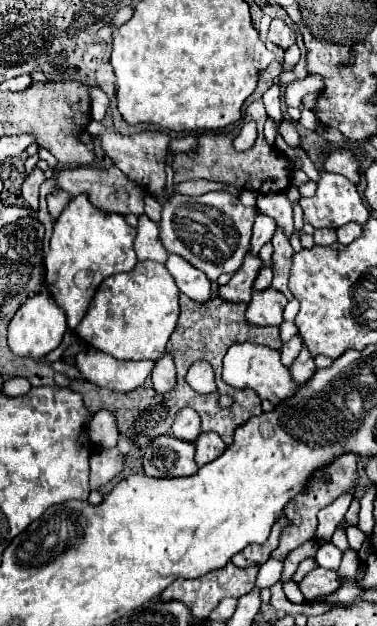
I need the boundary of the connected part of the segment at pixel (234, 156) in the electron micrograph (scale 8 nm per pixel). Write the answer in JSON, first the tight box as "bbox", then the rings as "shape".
{"bbox":[174,101,292,193],"shape":[[[254,101],[246,107],[246,113],[242,117],[242,125],[248,121],[256,121],[258,125],[258,137],[256,143],[246,149],[246,151],[236,151],[232,141],[240,131],[240,125],[234,131],[224,131],[224,133],[202,133],[198,137],[198,157],[192,159],[186,153],[176,153],[174,155],[174,183],[182,183],[182,181],[190,181],[190,179],[210,179],[210,181],[222,181],[222,183],[232,183],[236,187],[242,189],[250,189],[250,191],[258,191],[258,193],[280,193],[288,187],[290,181],[290,171],[292,165],[290,161],[274,147],[270,147],[262,135],[262,127],[266,123],[266,111],[264,111],[264,103],[262,101]]]}

